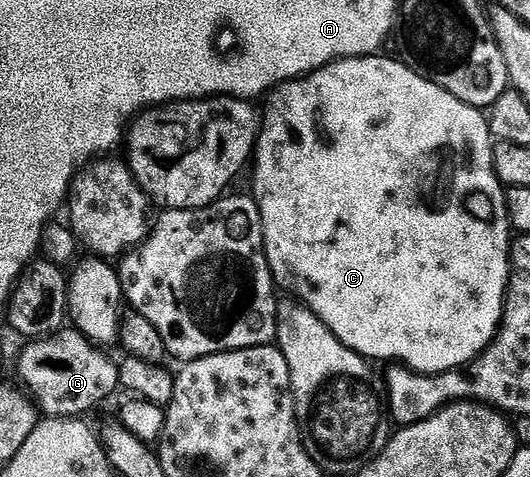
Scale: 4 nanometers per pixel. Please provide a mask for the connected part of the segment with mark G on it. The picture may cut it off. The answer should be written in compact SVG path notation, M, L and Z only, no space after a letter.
M63 328L49 337L31 341L22 350L18 358L18 378L26 385L25 393L32 399L33 405L46 418L77 418L86 416L89 410L94 410L105 398L110 398L114 390L119 389L118 366L110 358L105 358L103 351L90 343L81 332L75 328Z

